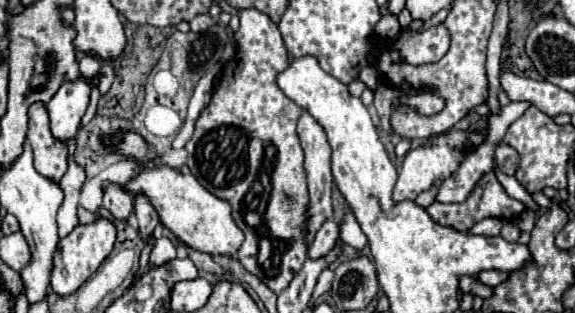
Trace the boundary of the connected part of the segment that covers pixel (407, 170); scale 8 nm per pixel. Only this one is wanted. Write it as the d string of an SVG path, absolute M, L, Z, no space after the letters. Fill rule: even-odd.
M450 132L446 136L436 136L428 146L410 150L404 158L400 172L398 172L398 182L392 192L394 202L398 204L402 200L414 200L420 192L428 190L434 182L448 178L458 168L458 164L462 162L462 158L468 150L470 150L470 146L466 142L466 132ZM456 148L462 148L462 152L456 152Z

